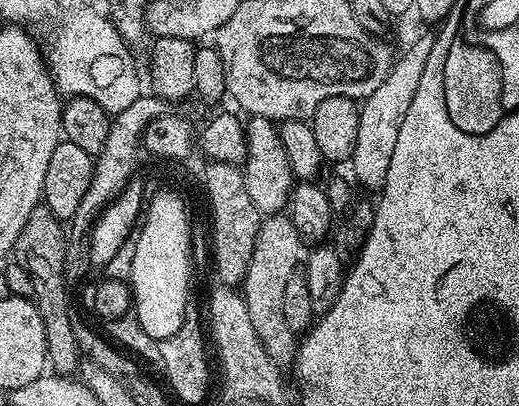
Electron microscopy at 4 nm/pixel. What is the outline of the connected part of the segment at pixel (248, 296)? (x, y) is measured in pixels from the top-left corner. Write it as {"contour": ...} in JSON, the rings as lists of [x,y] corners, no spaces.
{"contour":[[[287,213],[267,215],[260,223],[254,252],[250,256],[250,264],[242,283],[246,312],[250,312],[250,324],[254,324],[258,340],[262,340],[266,352],[281,368],[291,367],[296,361],[298,335],[290,328],[290,324],[286,324],[282,304],[286,283],[290,281],[290,276],[297,274],[305,250],[305,239],[300,237],[298,228]]]}

